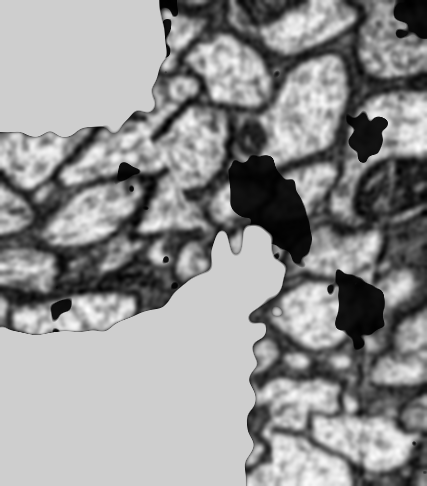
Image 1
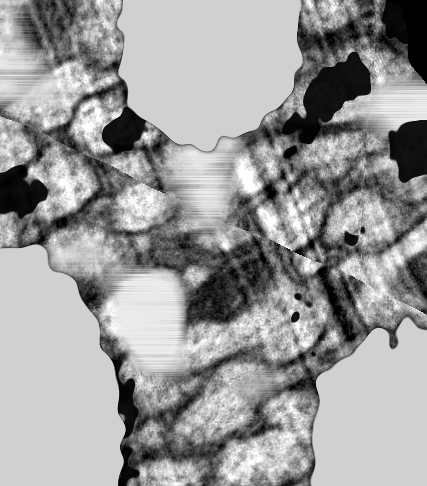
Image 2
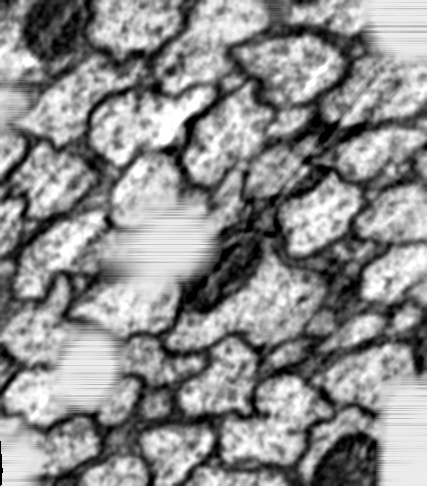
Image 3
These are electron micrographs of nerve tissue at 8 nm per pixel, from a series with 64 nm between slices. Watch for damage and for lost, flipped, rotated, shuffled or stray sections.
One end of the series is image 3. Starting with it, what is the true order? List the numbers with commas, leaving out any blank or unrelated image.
3, 2, 1

